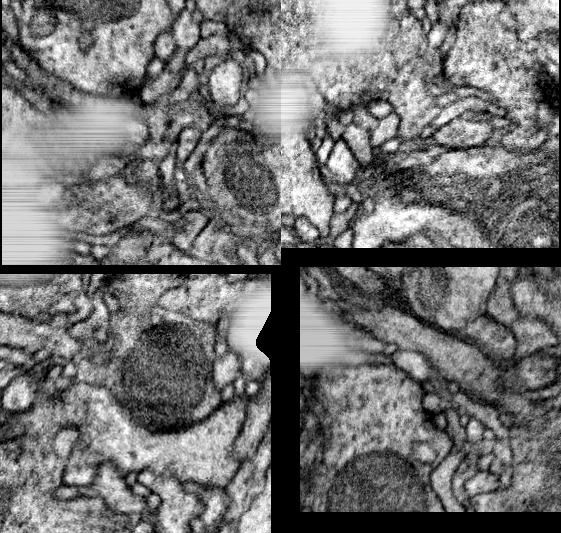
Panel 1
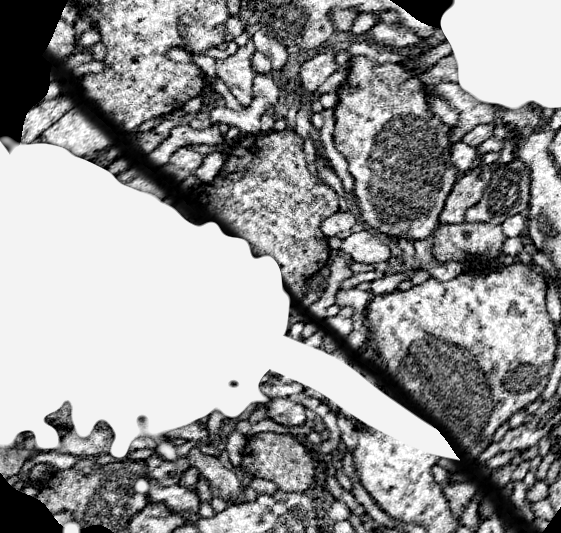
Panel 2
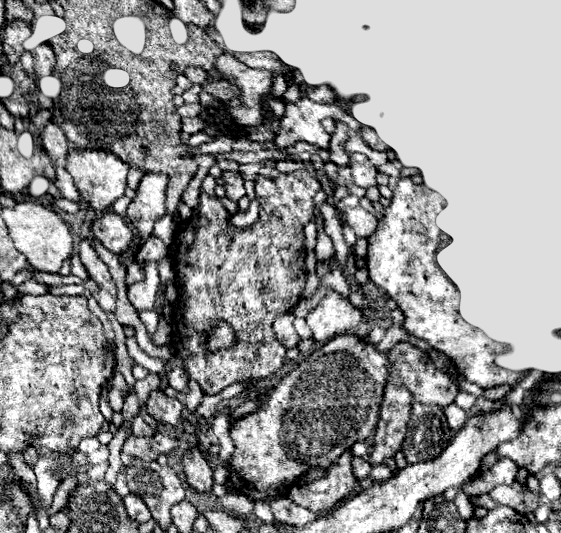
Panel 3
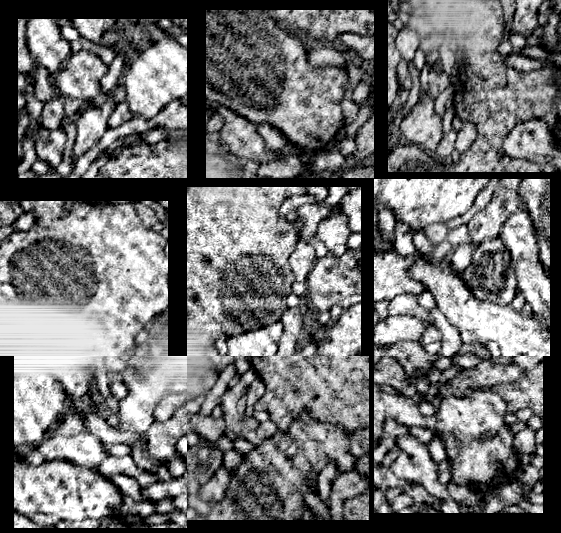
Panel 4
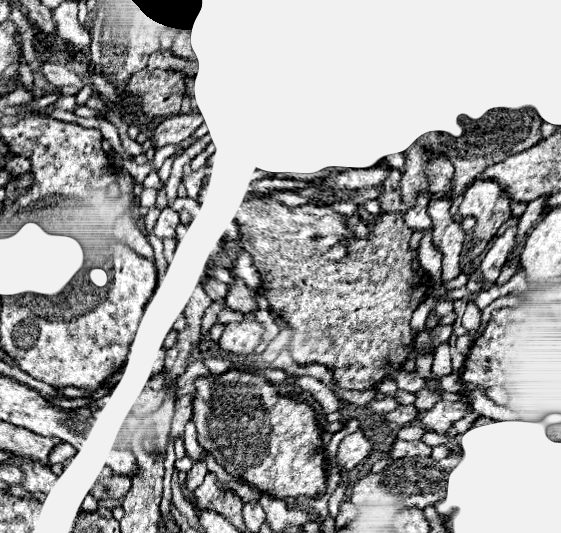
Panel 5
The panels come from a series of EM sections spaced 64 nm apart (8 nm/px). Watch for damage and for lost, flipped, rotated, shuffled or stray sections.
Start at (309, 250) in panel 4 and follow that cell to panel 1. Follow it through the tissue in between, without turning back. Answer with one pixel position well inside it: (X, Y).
(227, 370)

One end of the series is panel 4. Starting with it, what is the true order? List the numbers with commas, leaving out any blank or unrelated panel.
4, 3, 2, 5, 1

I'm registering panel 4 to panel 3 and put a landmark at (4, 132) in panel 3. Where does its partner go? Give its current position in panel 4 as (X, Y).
(340, 317)

